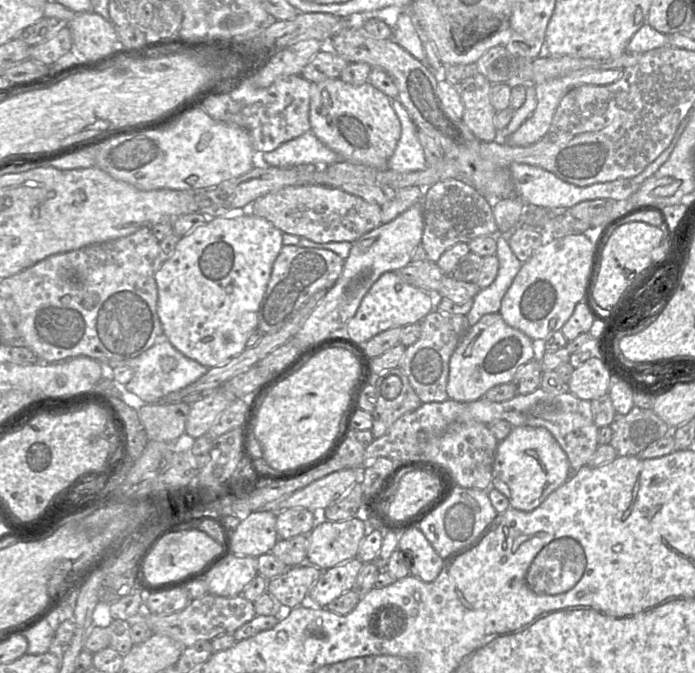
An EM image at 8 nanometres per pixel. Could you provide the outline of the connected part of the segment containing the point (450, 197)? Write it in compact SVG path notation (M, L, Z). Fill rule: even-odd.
M448 178L424 190L424 231L421 244L429 261L438 262L442 254L460 242L497 235L493 201L489 201L464 179Z

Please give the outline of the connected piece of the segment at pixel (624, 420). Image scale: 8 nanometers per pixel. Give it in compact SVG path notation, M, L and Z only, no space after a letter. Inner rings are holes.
M636 406L627 414L616 413L609 426L612 429L612 439L609 444L615 449L617 456L637 456L651 443L669 435L673 430L652 409Z

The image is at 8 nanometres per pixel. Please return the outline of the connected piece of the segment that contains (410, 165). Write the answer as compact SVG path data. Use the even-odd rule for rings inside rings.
M398 99L392 100L392 108L401 123L401 136L393 155L388 160L387 169L397 172L425 170L428 164L424 149L418 139L416 125Z

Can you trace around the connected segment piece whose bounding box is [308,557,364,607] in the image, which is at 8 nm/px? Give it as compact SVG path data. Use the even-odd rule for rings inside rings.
M355 557L333 568L323 570L308 596L319 606L326 607L334 599L352 589L363 564Z

